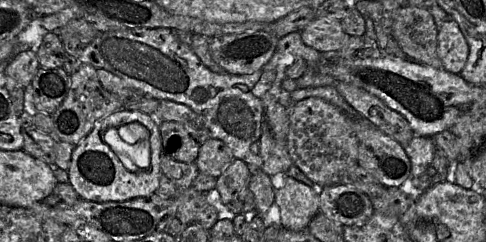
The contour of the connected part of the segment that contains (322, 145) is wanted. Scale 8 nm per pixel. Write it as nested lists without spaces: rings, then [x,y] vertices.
[[[309,97],[292,103],[286,147],[294,165],[321,188],[337,184],[345,170],[358,165],[353,119],[321,98]]]

